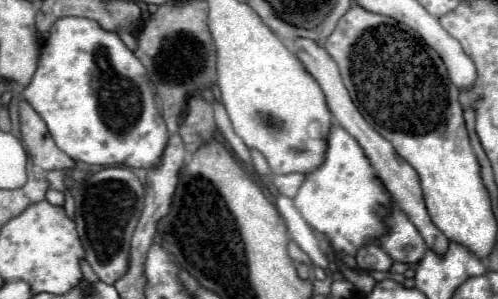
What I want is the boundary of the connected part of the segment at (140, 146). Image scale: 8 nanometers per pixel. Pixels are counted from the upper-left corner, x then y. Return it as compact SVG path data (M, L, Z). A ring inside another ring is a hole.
M67 16L53 24L51 36L43 46L39 68L31 84L23 88L23 98L45 120L55 144L77 162L155 168L155 164L159 164L159 156L163 156L163 148L167 146L165 120L161 116L155 88L147 80L147 70L115 32L99 28L99 24L89 18Z

